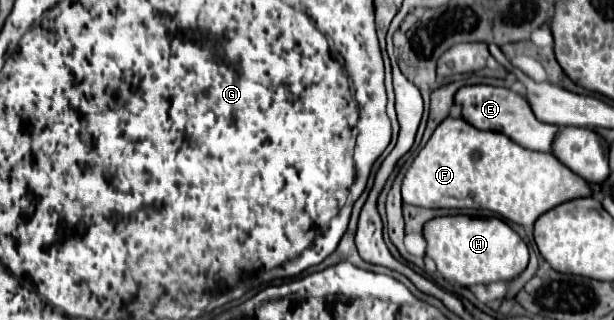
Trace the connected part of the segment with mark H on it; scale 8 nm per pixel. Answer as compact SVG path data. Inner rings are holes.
M464 214L434 218L426 222L424 238L428 242L426 256L436 262L438 272L462 286L512 280L528 266L528 246L500 218L470 218Z

